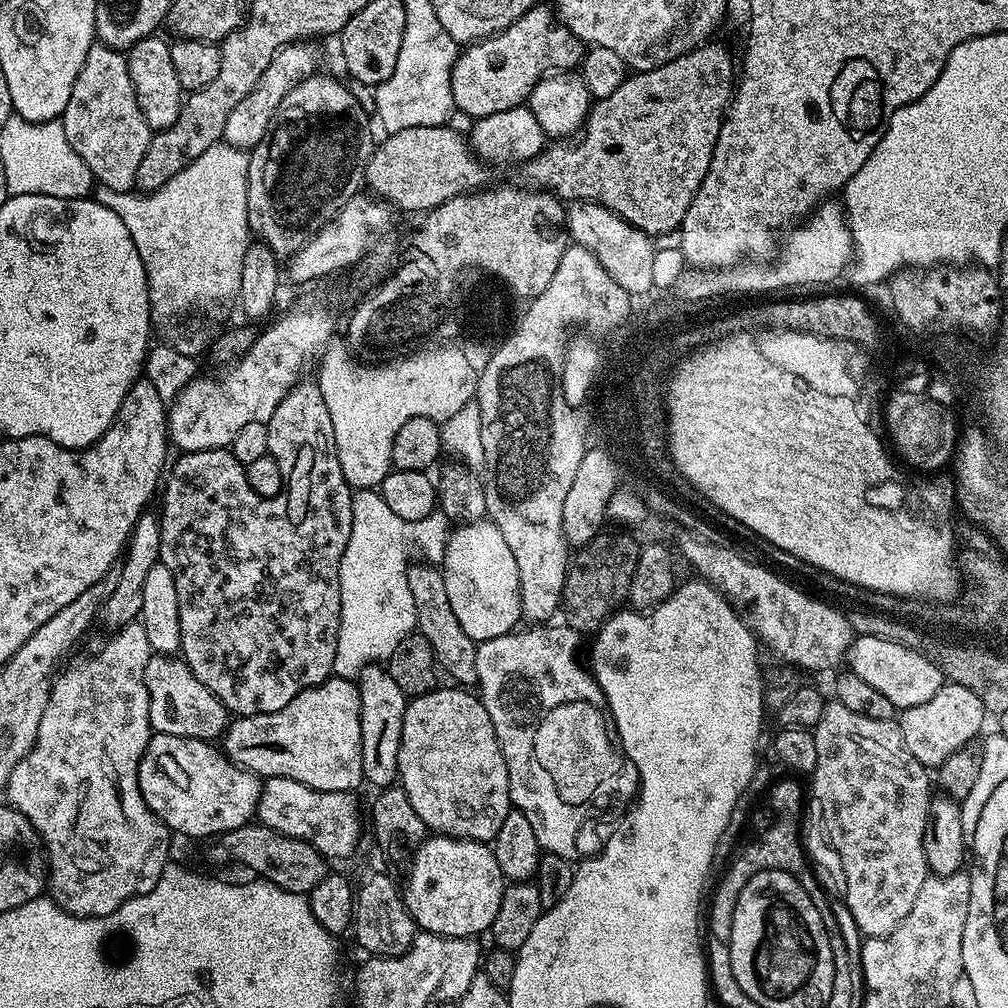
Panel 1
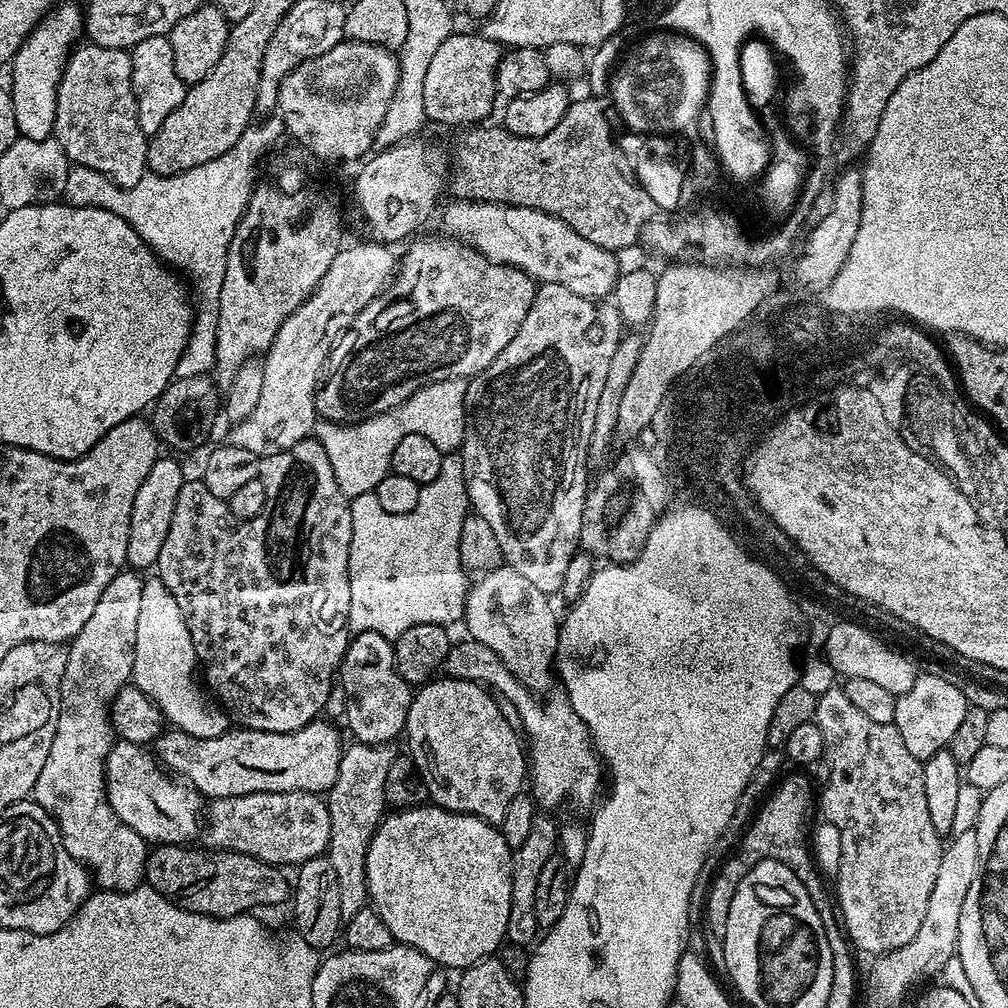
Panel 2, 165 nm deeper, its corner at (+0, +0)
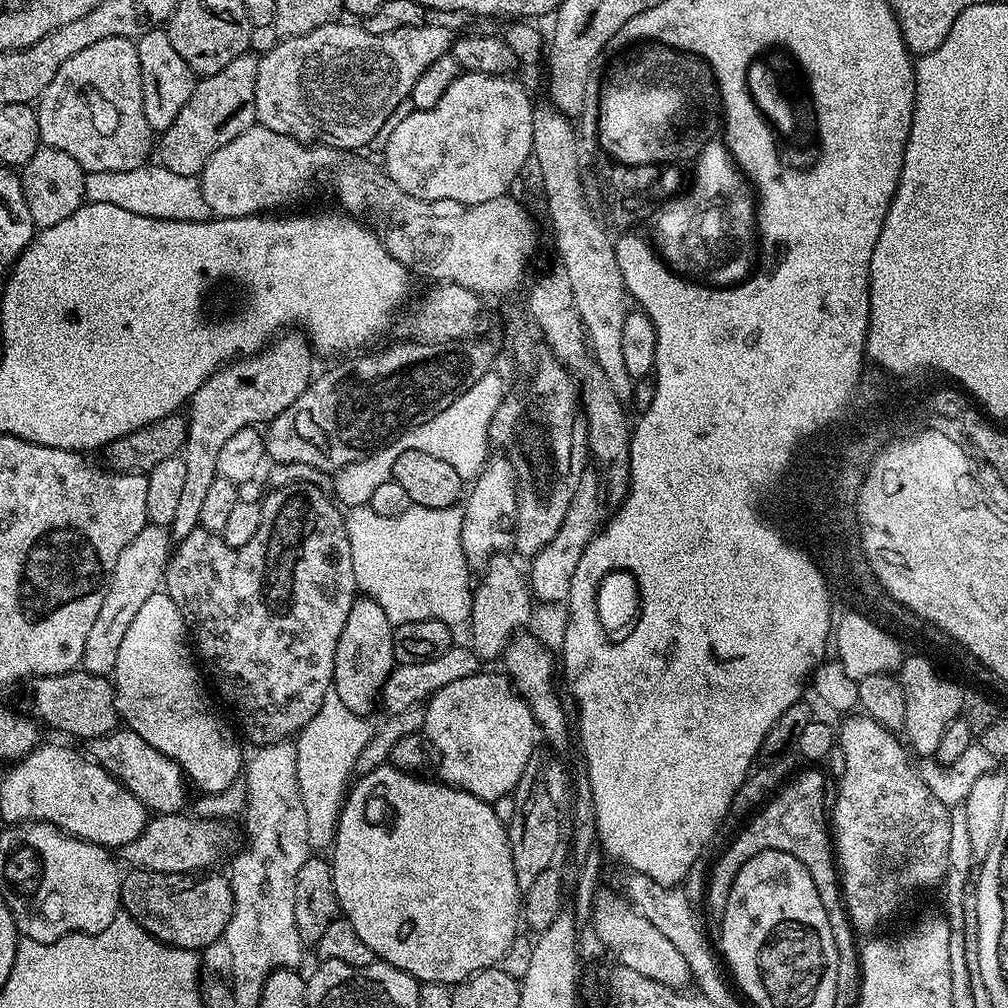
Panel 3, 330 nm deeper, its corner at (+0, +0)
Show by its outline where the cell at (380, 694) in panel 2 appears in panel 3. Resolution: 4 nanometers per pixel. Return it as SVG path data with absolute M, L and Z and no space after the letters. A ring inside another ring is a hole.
M358 598L352 603L350 618L346 618L346 626L342 626L334 654L332 686L347 709L358 716L371 717L371 712L378 708L388 675L397 667L392 641L393 627L382 608L367 598Z

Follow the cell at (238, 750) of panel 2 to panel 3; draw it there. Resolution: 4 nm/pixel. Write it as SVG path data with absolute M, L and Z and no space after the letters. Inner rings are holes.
M117 730L109 736L100 736L87 745L87 755L115 778L130 794L143 802L152 814L180 812L188 792L184 789L184 772L166 754L154 750L138 733L131 730Z

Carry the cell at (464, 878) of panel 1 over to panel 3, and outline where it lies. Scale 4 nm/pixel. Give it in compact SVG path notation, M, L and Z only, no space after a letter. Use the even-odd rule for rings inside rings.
M391 766L365 772L359 779L360 781L356 780L351 785L343 800L340 816L337 818L336 837L333 838L330 849L330 863L334 878L334 894L340 903L343 919L348 920L350 926L354 926L354 934L358 934L361 945L367 951L369 948L376 955L373 957L377 961L394 966L425 984L438 982L455 986L482 970L497 967L503 961L506 950L510 950L510 942L514 942L518 935L519 928L516 927L521 927L522 893L518 886L518 878L514 878L514 858L508 841L507 827L498 822L498 814L494 814L492 804L443 782L437 782L435 779L420 780L424 778Z

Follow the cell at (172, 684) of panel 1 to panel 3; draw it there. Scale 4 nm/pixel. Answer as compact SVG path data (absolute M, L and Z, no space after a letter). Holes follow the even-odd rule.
M73 670L60 676L37 676L32 684L32 712L41 725L49 724L68 736L81 736L91 742L100 736L109 736L118 728L116 689L108 676L96 676L93 672Z

